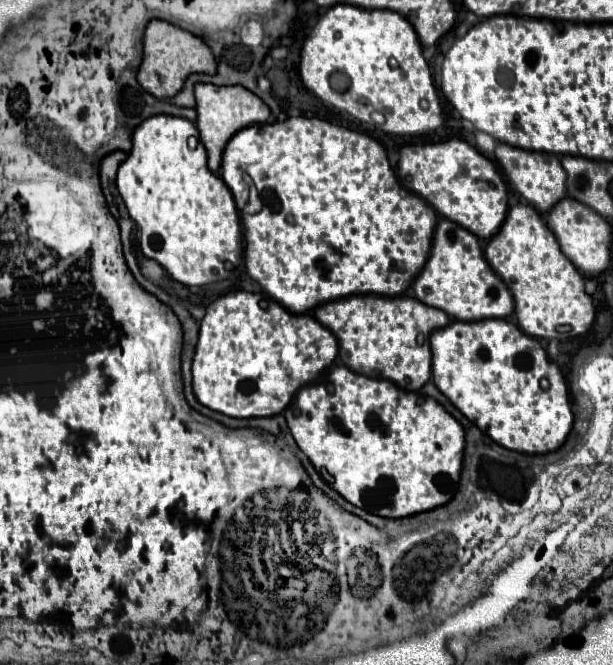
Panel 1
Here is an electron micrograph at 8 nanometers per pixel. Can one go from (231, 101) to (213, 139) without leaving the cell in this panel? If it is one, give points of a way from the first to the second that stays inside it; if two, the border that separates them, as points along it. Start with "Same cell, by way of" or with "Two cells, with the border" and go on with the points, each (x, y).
Same cell, by way of (219, 137)

